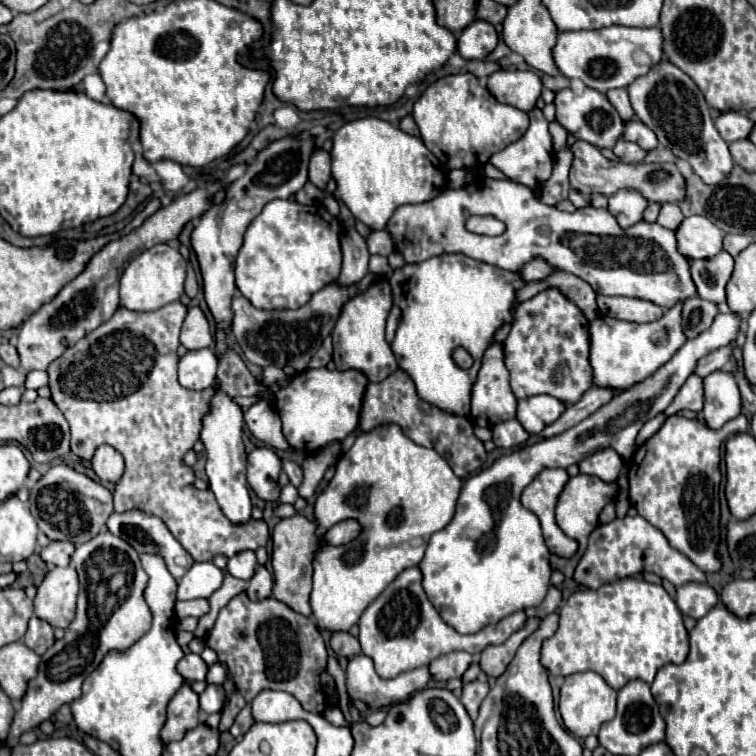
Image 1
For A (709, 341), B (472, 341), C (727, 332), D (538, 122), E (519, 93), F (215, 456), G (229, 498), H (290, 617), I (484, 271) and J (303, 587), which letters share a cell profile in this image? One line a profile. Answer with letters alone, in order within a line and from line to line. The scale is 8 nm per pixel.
A C
B I
D
E
F G
H
J

